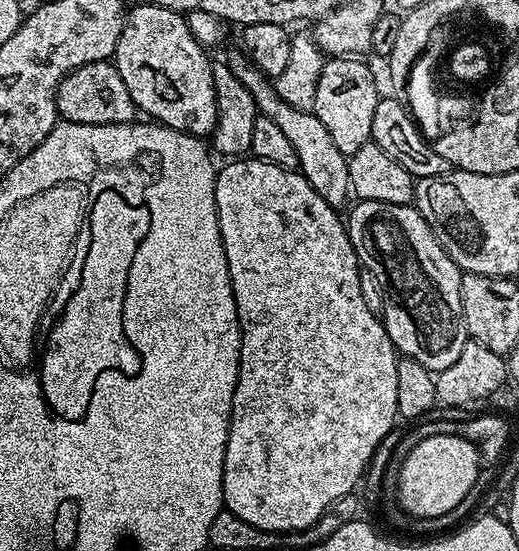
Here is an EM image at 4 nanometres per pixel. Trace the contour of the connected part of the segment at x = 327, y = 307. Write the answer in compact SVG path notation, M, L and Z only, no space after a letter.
M240 157L228 161L216 172L214 201L218 209L218 229L222 233L222 245L226 249L226 265L230 269L230 281L234 289L234 301L238 309L240 322L240 372L234 389L232 402L232 424L228 430L228 444L224 458L224 507L234 517L242 517L246 525L254 525L263 531L287 533L301 531L322 513L338 497L353 494L357 490L356 482L364 475L368 462L376 455L380 442L398 423L398 352L392 346L386 333L381 316L368 308L368 299L364 296L364 283L360 280L362 268L360 258L348 236L343 218L338 216L337 208L331 207L311 187L299 170L279 167L273 163L263 163L255 157Z

